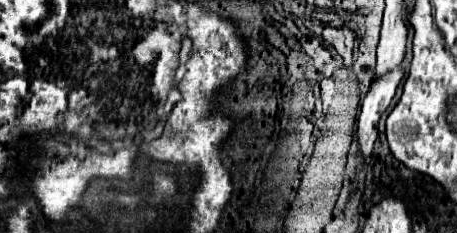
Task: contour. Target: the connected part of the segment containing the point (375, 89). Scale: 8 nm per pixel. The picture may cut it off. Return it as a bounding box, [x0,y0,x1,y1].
[359,66,403,158]

